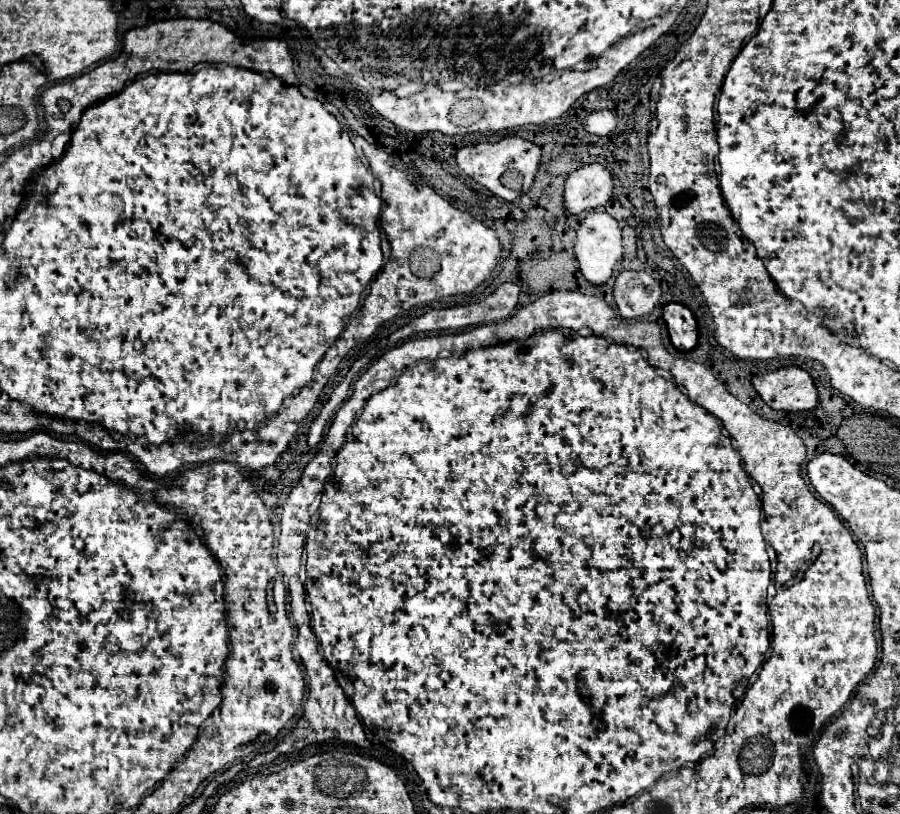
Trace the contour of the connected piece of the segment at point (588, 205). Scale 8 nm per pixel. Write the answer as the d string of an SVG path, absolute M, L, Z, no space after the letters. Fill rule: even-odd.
M583 166L571 172L563 188L563 206L569 214L583 214L609 204L613 194L613 176L603 166Z

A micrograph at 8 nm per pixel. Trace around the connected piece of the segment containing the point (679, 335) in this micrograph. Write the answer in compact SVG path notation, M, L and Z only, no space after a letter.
M669 302L663 306L663 320L667 324L671 344L677 350L689 352L697 346L697 322L689 308L677 302Z

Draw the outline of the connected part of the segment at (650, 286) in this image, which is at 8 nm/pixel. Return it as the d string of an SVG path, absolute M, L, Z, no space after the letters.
M623 270L615 276L613 298L623 318L641 318L653 312L661 298L661 286L647 274Z

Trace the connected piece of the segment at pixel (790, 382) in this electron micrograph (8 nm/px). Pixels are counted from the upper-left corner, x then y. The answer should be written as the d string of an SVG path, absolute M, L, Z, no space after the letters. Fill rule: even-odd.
M797 366L755 374L751 384L773 410L799 412L813 410L819 404L815 382Z

